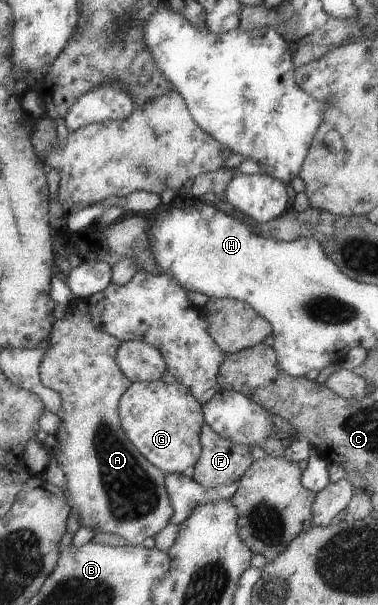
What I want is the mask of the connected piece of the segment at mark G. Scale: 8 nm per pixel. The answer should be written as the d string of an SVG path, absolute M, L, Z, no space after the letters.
M137 381L125 389L119 400L120 426L128 439L153 466L169 473L189 473L200 458L200 430L204 426L203 406L193 398L191 391L181 383L174 381L166 384L162 381Z

